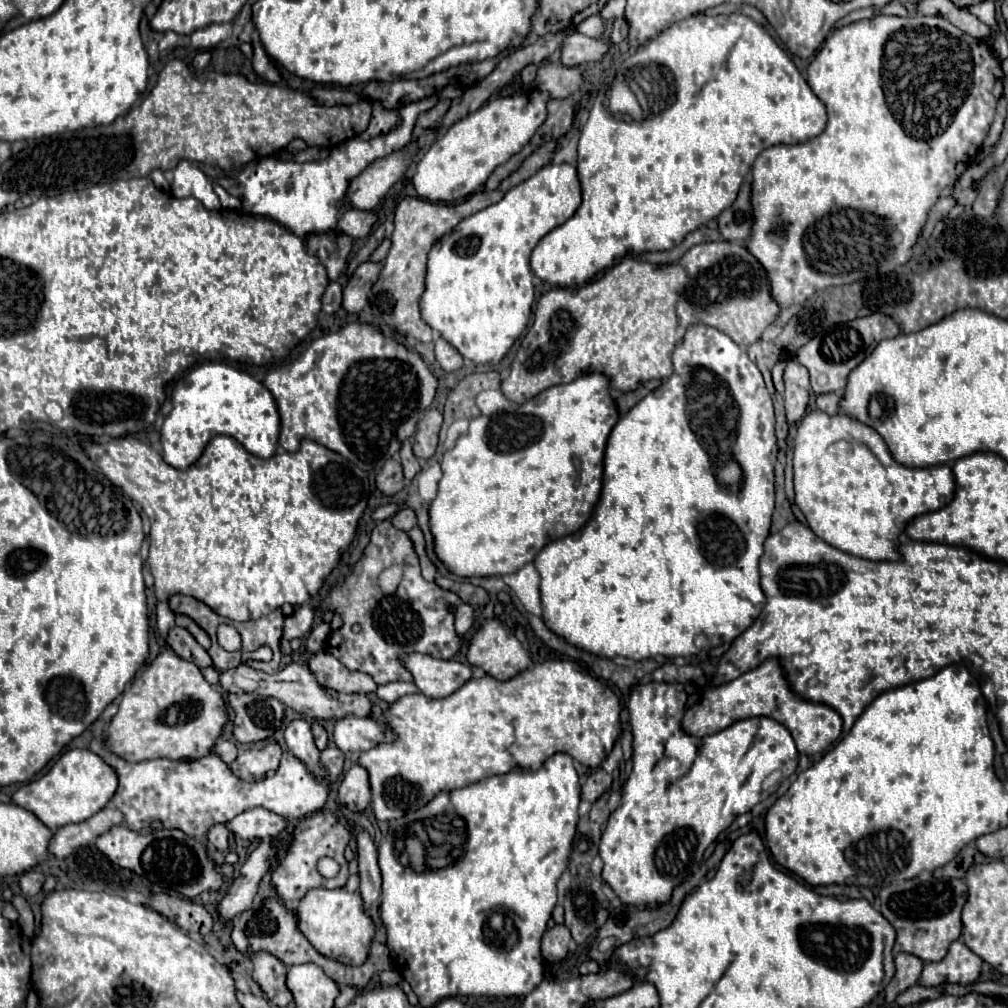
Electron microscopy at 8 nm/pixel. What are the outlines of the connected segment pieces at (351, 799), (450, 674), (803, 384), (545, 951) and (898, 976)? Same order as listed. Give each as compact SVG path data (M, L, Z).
M352 764L352 768L344 774L342 784L338 786L338 802L344 802L350 810L364 810L372 800L368 772L360 764Z
M424 654L402 656L404 666L412 672L418 690L430 698L446 698L454 694L468 678L472 678L472 668L456 660L438 660Z
M788 360L784 370L784 384L786 384L786 392L784 392L786 418L792 424L796 420L802 420L802 416L806 414L808 392L810 392L808 370L800 366L796 360Z
M566 926L550 928L542 938L542 956L546 962L560 962L568 954L570 930Z
M900 952L896 956L896 974L890 980L890 984L886 986L886 1000L894 1002L894 998L904 992L908 986L916 984L920 980L920 974L924 970L924 962L920 958L916 958L914 954L904 954Z

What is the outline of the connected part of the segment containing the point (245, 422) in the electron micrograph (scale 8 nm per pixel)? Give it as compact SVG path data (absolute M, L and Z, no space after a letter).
M205 361L176 384L172 402L174 410L166 416L160 430L160 442L164 448L162 456L170 466L178 470L192 466L192 462L204 452L204 446L208 446L212 434L228 434L250 454L260 458L272 458L272 454L276 454L280 414L272 392L254 376L224 362Z

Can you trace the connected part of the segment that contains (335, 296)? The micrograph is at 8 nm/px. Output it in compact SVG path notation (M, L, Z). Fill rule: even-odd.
M330 282L322 298L322 310L326 314L334 314L342 308L342 286L338 282Z

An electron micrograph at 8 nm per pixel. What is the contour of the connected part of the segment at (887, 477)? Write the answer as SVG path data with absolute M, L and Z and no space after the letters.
M812 410L804 416L794 438L794 490L796 504L818 538L838 550L848 550L848 554L856 554L858 558L872 558L874 562L880 562L880 558L900 558L900 554L896 554L896 546L900 546L900 536L908 522L918 514L926 514L948 504L956 490L956 482L950 466L906 468L890 456L882 436L874 428L844 414L828 416L820 410Z

